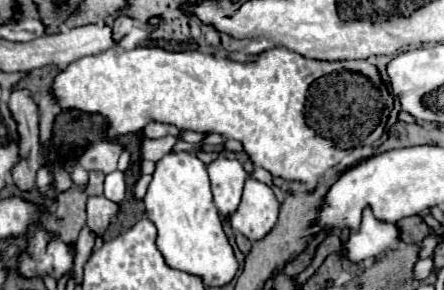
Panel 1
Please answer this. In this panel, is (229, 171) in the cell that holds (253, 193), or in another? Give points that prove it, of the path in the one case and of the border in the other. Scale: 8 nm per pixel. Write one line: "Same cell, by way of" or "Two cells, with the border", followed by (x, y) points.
Two cells, with the border (228, 223), (230, 213), (233, 213), (240, 204), (244, 183), (246, 177), (248, 176)

